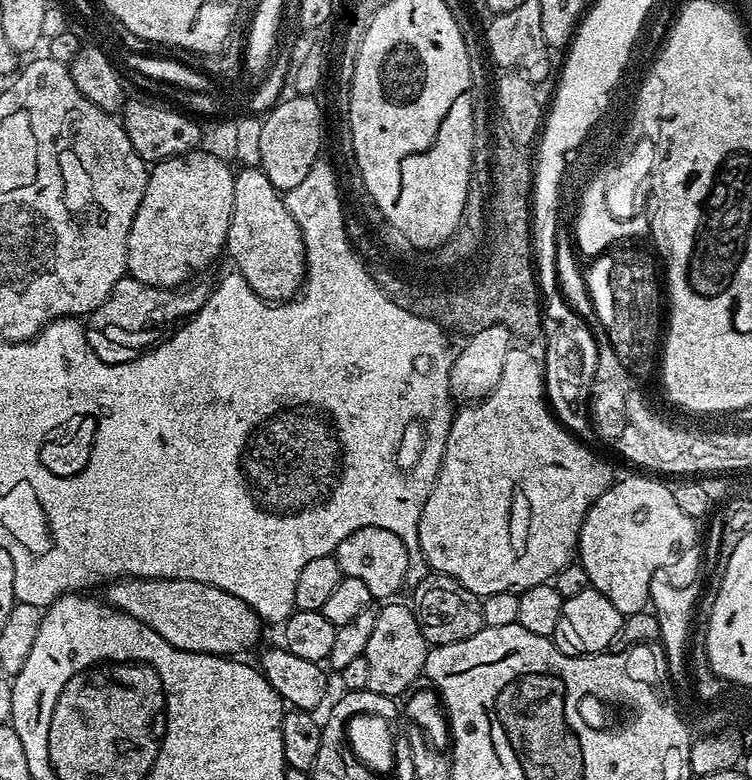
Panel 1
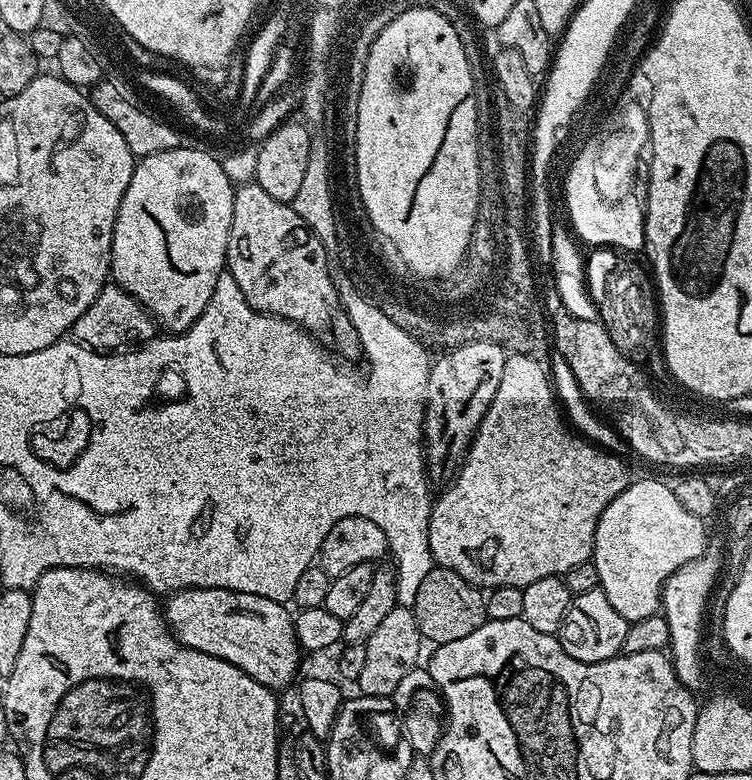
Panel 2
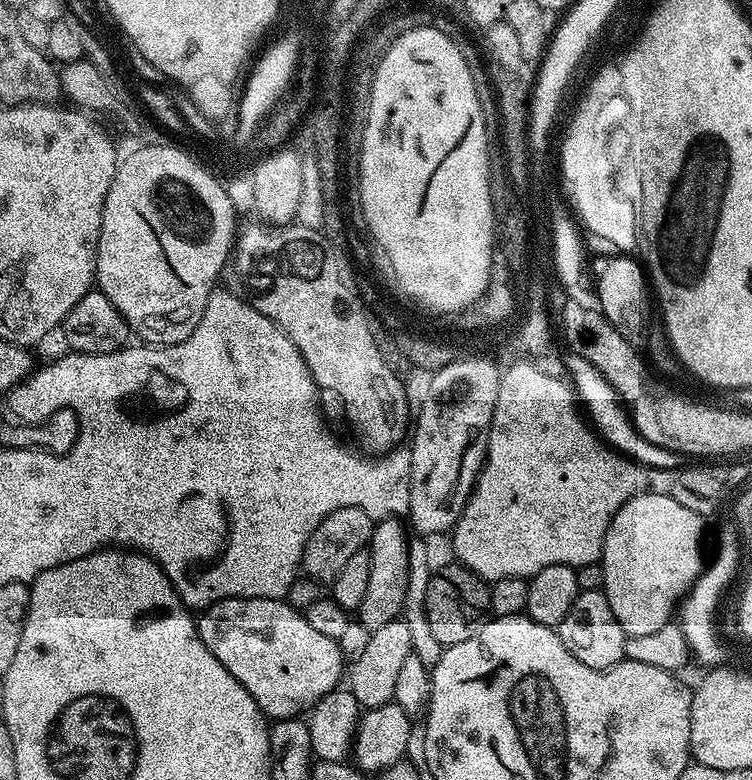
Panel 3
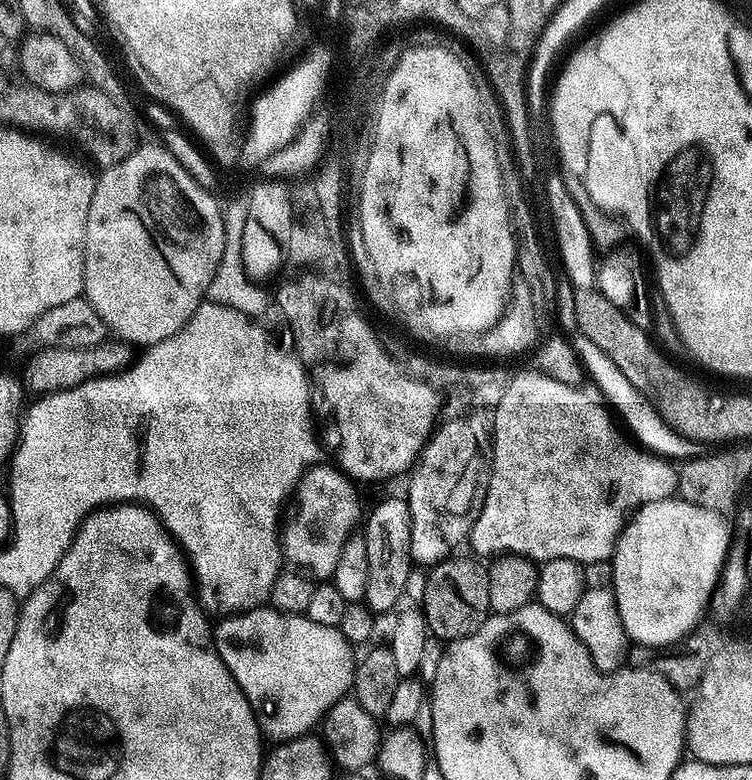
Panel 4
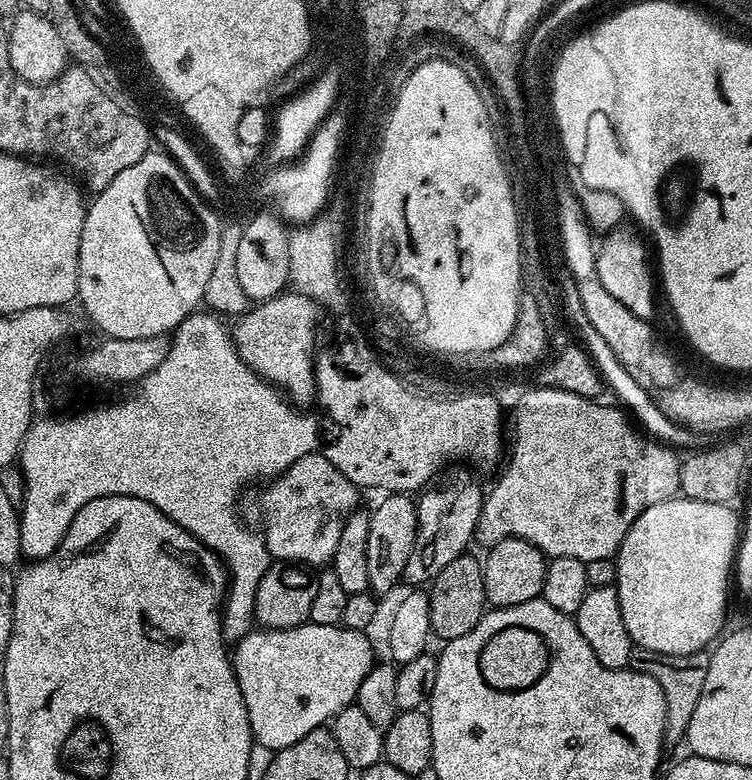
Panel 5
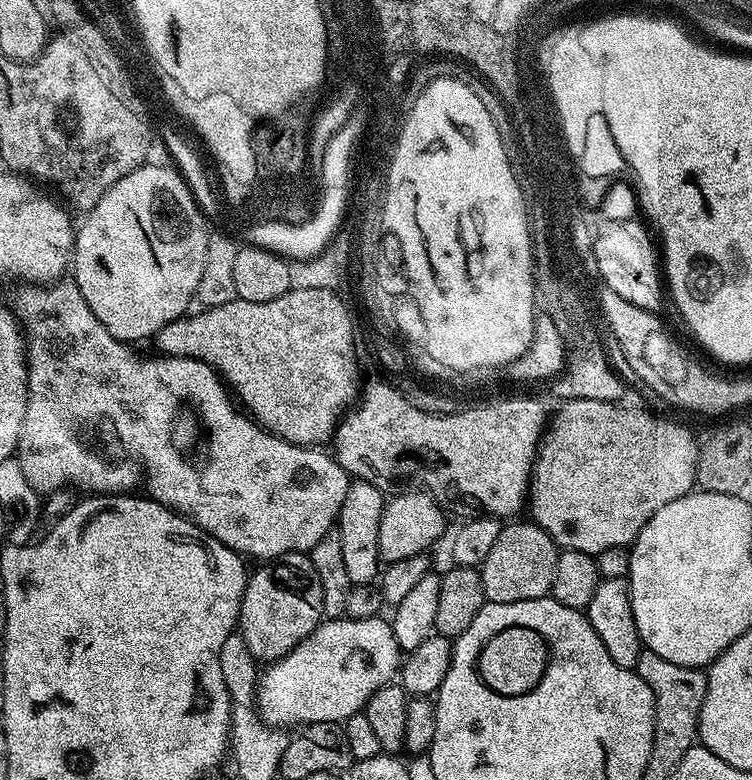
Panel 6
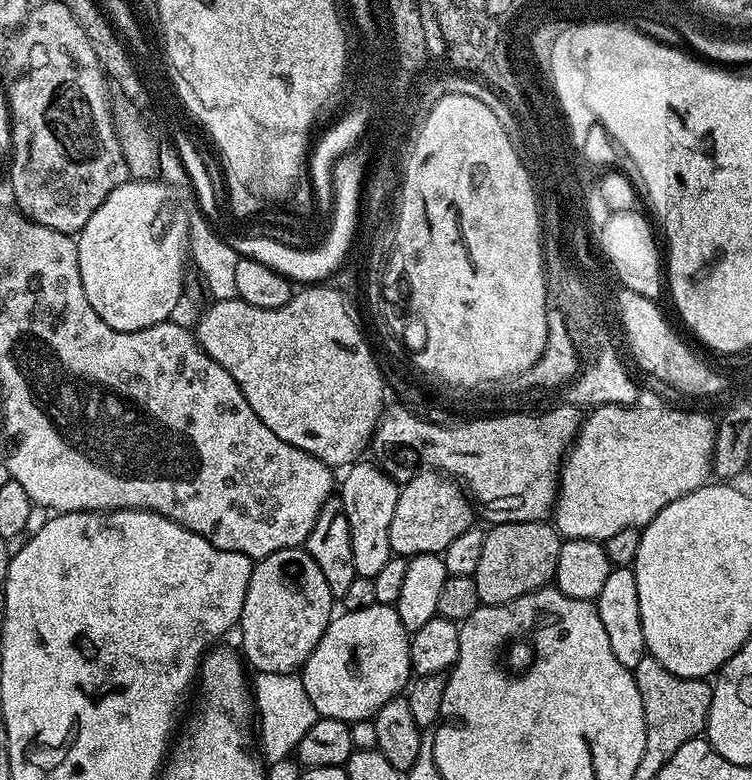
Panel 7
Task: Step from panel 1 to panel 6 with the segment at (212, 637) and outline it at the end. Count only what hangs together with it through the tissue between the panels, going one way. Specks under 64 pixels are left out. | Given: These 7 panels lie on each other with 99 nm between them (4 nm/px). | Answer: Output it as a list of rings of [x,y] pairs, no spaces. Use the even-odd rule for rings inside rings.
[[[383,615],[357,620],[328,618],[305,640],[298,642],[294,650],[269,663],[265,667],[268,669],[259,673],[256,681],[256,711],[267,727],[281,730],[291,729],[291,724],[339,724],[349,720],[355,712],[363,712],[371,696],[397,675],[401,663],[402,653],[392,633],[392,625]]]

